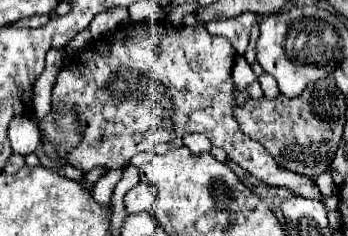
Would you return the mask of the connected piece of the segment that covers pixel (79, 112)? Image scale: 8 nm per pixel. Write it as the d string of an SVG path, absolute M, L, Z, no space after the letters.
M160 22L124 26L122 30L98 40L96 44L62 66L52 88L52 110L62 114L76 112L78 130L82 134L80 144L66 156L68 164L82 172L88 172L94 166L124 168L134 154L148 152L160 142L172 142L174 138L182 138L184 134L200 132L206 134L214 146L222 148L230 160L240 164L248 174L256 176L266 186L284 186L298 196L320 202L324 200L324 194L318 190L314 178L290 172L284 166L276 164L276 160L260 142L252 140L240 130L234 116L238 104L232 82L232 66L238 52L230 44L230 40L222 36L210 36L204 26L188 28Z

